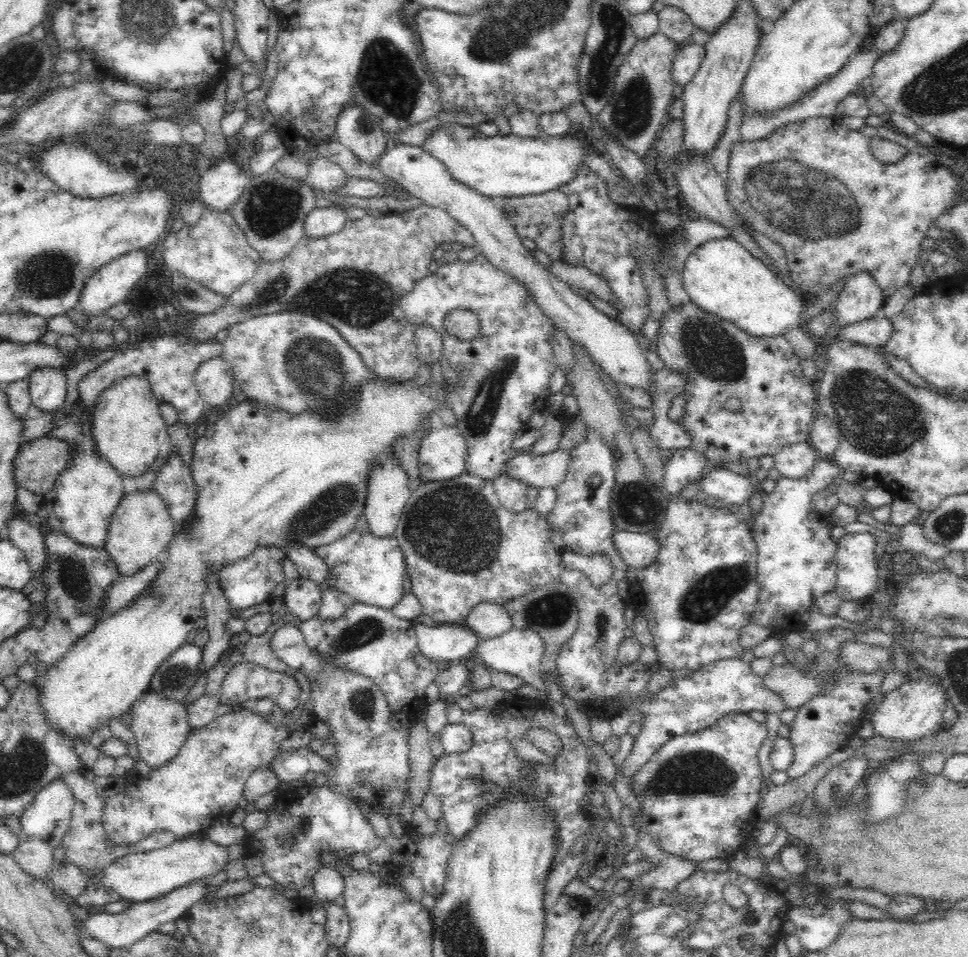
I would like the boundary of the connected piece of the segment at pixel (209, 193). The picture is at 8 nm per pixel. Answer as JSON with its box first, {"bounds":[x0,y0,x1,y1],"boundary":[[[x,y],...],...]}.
{"bounds":[196,159,250,212],"boundary":[[[220,159],[218,164],[210,166],[200,178],[200,196],[196,198],[205,206],[216,212],[230,211],[232,206],[238,202],[242,192],[247,187],[250,176],[242,172],[238,163],[231,159]]]}

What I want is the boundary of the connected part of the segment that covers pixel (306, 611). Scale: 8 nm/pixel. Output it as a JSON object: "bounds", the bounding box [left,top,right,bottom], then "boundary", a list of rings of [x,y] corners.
{"bounds":[283,577,321,620],"boundary":[[[304,577],[291,579],[286,583],[283,594],[287,612],[292,613],[300,620],[308,620],[319,614],[321,606],[320,587]]]}

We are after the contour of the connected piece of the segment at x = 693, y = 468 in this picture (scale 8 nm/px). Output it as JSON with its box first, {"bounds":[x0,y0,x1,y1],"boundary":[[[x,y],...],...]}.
{"bounds":[664,447,708,495],"boundary":[[[692,447],[676,449],[664,462],[664,488],[666,495],[677,495],[686,484],[694,483],[700,476],[708,460]]]}

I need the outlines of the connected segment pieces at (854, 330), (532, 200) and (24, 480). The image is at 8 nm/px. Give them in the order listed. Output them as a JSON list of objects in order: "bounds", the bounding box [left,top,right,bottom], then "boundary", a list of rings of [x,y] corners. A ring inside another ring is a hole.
[{"bounds":[835,309,894,346],"boundary":[[[881,309],[872,319],[864,320],[864,323],[836,327],[835,337],[846,339],[854,343],[866,346],[885,346],[890,340],[894,327],[892,319],[886,318]]]},{"bounds":[495,189,568,260],"boundary":[[[559,189],[542,194],[500,197],[495,199],[501,209],[508,211],[508,220],[520,238],[528,238],[536,242],[537,249],[546,253],[553,260],[562,260],[565,252],[562,242],[562,222],[568,212],[568,197]]]},{"bounds":[14,437,74,496],"boundary":[[[40,437],[22,444],[14,460],[16,486],[49,496],[58,474],[74,456],[74,445],[56,437]]]}]

